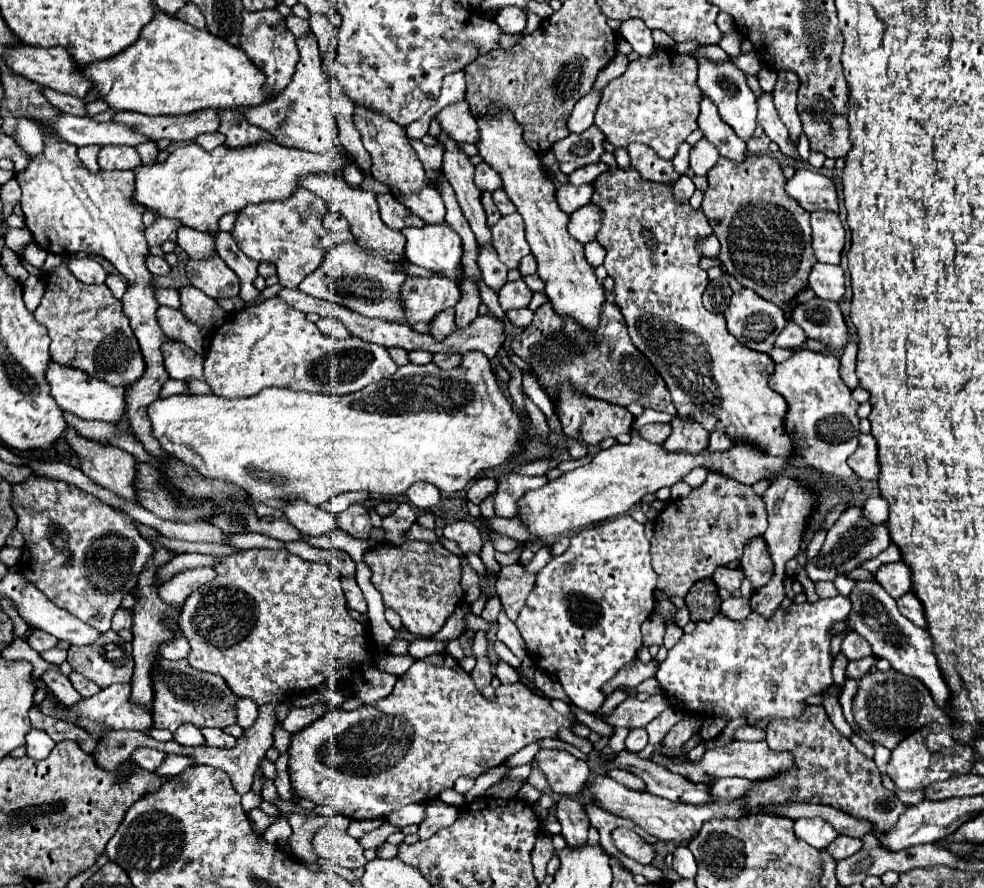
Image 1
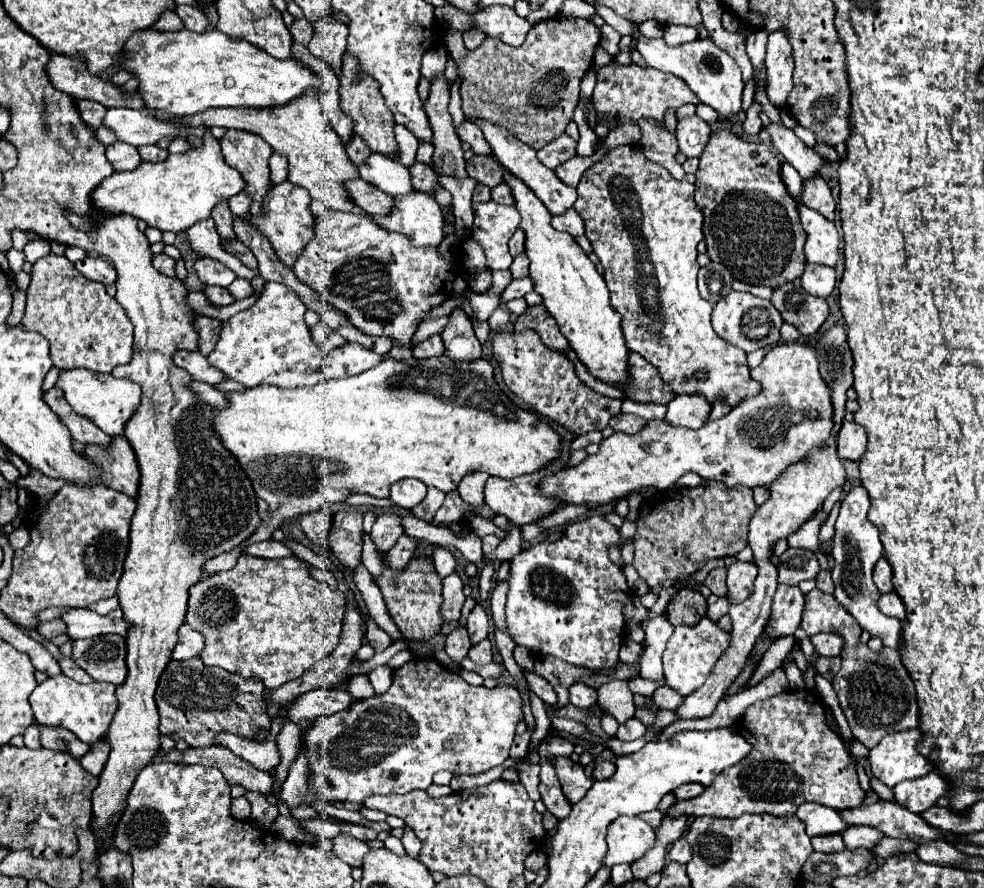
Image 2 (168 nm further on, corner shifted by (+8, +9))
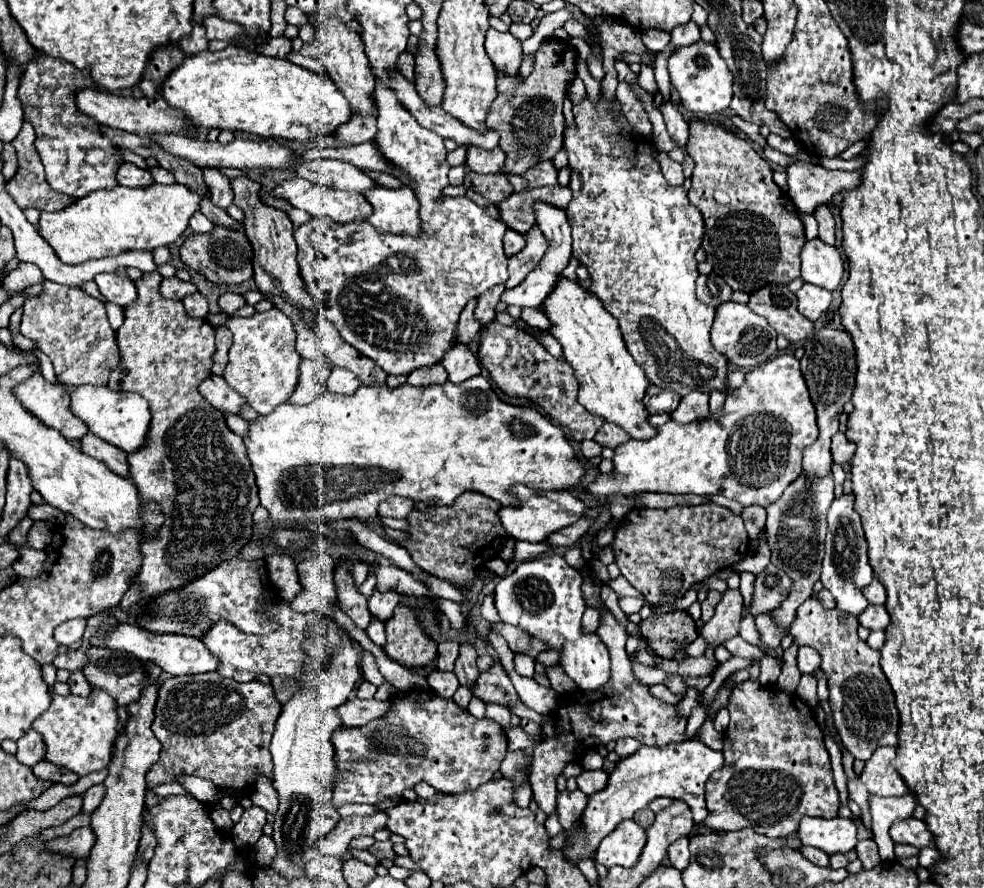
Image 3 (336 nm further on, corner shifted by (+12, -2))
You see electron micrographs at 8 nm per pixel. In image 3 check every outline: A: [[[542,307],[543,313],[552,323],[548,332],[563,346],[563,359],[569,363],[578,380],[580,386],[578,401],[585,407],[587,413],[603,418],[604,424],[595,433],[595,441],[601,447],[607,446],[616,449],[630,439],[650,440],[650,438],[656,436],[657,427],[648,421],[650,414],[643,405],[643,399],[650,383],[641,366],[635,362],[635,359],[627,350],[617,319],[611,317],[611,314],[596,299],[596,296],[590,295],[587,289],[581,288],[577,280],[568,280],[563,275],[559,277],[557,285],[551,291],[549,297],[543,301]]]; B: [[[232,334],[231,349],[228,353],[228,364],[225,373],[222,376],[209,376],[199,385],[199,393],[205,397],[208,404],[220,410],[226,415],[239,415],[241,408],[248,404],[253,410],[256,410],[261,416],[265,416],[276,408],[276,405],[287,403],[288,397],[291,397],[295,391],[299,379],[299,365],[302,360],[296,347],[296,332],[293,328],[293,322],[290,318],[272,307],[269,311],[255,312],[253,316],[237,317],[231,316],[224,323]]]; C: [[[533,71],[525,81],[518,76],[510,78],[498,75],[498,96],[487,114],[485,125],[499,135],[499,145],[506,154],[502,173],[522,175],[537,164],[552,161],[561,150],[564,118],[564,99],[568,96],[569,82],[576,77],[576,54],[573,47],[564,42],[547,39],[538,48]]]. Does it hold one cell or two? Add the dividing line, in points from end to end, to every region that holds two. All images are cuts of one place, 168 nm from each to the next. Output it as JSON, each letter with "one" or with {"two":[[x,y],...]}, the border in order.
{"A":{"two":[[604,421],[615,423],[630,438]]},"B":{"two":[[222,376],[235,390],[247,403]]},"C":"one"}

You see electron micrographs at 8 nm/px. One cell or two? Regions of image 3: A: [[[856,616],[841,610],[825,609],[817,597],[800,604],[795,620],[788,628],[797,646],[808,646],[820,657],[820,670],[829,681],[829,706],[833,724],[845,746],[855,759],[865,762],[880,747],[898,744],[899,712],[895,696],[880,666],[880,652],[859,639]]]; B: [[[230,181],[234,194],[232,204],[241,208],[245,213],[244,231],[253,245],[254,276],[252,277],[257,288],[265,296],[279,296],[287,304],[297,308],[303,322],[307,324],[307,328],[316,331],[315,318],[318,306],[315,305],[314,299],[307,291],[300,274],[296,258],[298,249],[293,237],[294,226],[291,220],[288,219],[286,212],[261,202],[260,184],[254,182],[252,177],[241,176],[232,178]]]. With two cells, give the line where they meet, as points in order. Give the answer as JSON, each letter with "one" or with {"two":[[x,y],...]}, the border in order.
{"A":"one","B":"one"}

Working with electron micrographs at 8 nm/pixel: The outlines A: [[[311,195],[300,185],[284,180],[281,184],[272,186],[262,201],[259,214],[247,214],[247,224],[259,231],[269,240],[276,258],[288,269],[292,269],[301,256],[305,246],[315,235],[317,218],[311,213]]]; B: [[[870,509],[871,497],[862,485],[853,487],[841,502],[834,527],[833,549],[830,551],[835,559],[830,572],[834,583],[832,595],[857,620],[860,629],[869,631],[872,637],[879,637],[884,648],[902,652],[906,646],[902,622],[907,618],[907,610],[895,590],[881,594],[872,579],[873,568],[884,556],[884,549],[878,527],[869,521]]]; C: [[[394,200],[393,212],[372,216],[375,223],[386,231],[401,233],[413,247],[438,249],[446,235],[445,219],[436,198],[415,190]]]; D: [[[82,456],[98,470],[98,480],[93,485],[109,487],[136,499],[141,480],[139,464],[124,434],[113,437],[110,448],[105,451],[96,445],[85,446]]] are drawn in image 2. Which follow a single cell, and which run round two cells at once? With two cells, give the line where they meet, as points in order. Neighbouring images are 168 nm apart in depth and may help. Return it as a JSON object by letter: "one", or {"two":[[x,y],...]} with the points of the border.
{"A":"one","B":{"two":[[882,594],[878,598],[877,606],[884,613],[896,616],[901,622]]},"C":"one","D":"one"}

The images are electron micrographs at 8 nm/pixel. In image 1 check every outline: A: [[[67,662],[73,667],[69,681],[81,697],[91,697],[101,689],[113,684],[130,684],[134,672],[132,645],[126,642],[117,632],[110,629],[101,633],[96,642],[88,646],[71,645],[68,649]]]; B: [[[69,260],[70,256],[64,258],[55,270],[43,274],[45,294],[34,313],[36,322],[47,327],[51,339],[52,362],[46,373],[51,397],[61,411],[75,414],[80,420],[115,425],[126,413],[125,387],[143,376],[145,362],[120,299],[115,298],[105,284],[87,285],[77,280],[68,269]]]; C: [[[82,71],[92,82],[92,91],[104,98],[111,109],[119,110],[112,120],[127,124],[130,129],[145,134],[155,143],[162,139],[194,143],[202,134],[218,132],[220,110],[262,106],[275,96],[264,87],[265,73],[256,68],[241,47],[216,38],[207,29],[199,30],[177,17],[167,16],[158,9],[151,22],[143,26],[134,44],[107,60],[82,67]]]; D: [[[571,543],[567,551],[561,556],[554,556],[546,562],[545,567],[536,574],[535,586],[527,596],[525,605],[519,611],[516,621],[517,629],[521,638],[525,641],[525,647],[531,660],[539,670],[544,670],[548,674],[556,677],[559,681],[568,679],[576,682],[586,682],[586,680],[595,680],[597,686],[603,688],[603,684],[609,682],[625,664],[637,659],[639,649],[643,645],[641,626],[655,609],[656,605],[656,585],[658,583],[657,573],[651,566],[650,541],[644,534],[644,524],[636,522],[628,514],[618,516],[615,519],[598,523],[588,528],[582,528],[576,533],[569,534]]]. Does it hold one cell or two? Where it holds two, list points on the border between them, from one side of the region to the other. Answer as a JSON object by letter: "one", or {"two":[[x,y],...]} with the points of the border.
{"A":{"two":[[73,671],[83,674],[101,688]]},"B":{"two":[[52,361],[61,365],[75,367],[110,384],[120,384],[124,387]]},"C":{"two":[[219,110],[207,108],[197,112],[158,116],[129,110],[119,111]]},"D":"one"}

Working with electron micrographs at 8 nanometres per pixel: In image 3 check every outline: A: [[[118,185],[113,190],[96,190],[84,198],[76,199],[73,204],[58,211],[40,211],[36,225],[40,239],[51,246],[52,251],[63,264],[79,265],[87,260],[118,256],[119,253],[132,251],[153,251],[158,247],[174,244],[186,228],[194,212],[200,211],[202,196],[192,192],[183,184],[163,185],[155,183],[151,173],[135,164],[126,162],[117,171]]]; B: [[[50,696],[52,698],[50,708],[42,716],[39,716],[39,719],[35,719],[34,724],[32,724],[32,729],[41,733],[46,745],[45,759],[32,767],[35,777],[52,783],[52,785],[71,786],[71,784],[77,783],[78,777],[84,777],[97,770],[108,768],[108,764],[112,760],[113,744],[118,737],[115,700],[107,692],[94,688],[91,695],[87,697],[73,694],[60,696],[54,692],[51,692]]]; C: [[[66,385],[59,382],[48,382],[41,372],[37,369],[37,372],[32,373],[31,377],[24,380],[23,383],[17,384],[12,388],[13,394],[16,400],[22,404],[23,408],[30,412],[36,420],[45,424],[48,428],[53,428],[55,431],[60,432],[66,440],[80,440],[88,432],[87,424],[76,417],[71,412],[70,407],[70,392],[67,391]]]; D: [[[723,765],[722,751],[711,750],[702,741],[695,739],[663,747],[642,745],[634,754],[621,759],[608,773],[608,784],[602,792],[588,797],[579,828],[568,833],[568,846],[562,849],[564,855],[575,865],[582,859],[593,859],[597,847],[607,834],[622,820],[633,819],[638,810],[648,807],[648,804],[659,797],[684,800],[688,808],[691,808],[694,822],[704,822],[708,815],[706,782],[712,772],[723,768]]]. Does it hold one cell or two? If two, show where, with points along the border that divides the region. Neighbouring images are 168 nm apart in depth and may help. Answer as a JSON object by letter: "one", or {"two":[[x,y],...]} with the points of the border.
{"A":{"two":[[155,183],[141,188],[118,185]]},"B":{"two":[[45,759],[66,770],[70,770],[78,776]]},"C":"one","D":"one"}

